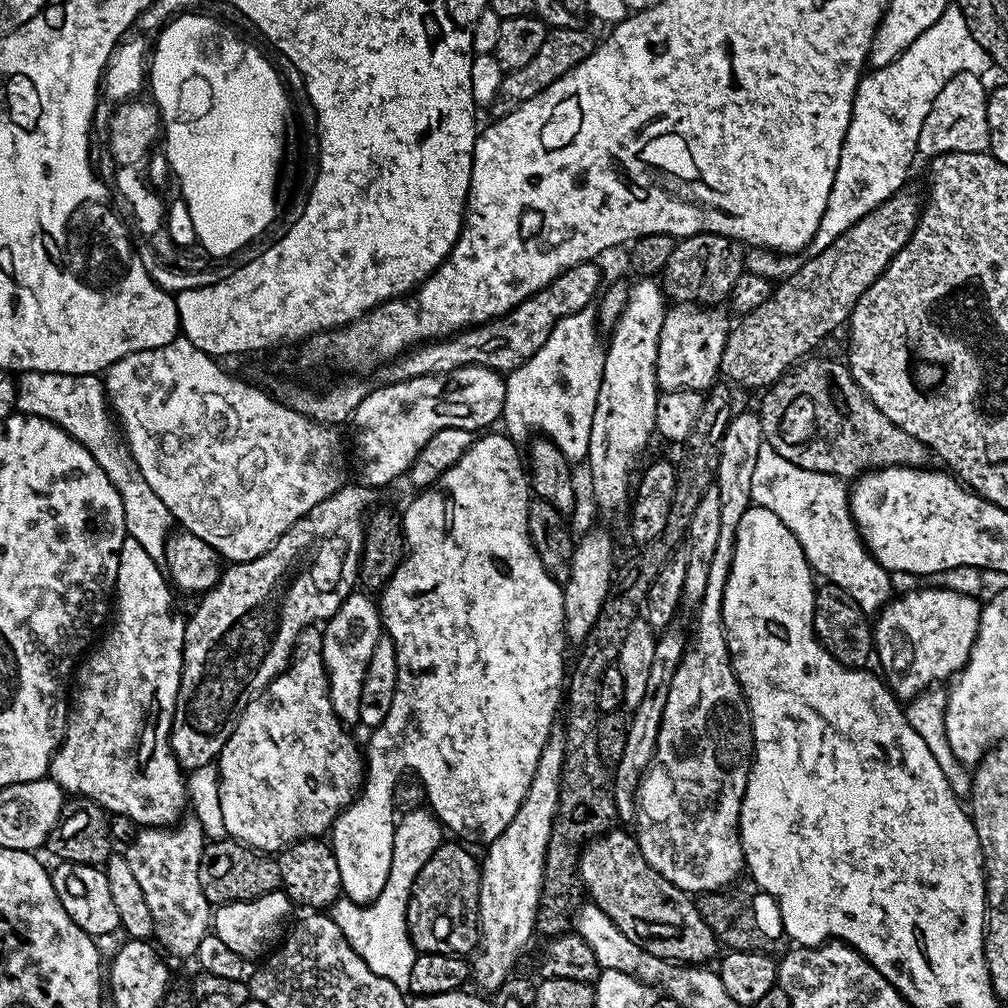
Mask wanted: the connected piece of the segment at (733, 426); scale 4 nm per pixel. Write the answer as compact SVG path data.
M737 411L724 428L715 482L720 494L721 529L714 560L710 564L706 592L694 612L696 641L687 645L682 662L674 674L674 682L670 682L670 694L666 694L666 706L662 710L662 722L658 730L656 753L636 791L634 835L637 846L642 850L642 858L646 858L651 868L666 878L666 882L674 882L674 886L689 894L727 889L741 879L746 868L740 841L740 811L752 769L752 715L732 669L732 655L728 653L728 639L722 622L722 598L734 558L738 522L742 522L742 514L753 507L750 481L754 479L758 450L763 444L762 422L755 411Z

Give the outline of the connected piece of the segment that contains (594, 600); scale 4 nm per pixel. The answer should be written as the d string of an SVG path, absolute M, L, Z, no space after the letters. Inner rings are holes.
M588 532L579 537L572 550L572 569L570 578L562 586L564 589L564 630L573 645L583 644L586 634L598 622L598 614L602 610L602 602L608 600L608 589L614 579L614 563L612 564L612 540L604 532Z

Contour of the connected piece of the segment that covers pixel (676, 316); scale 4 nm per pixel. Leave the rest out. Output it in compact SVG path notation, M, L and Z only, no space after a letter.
M681 304L669 307L664 313L656 359L656 382L665 392L677 392L680 388L704 392L711 389L721 375L720 362L730 331L729 313L720 308L700 307L704 306Z

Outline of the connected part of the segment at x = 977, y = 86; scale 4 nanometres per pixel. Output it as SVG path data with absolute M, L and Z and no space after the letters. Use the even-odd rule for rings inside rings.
M974 72L954 74L946 86L934 98L926 122L922 122L922 134L918 134L917 153L921 157L944 156L947 152L987 152L992 143L992 131L988 125L988 92L979 75Z

